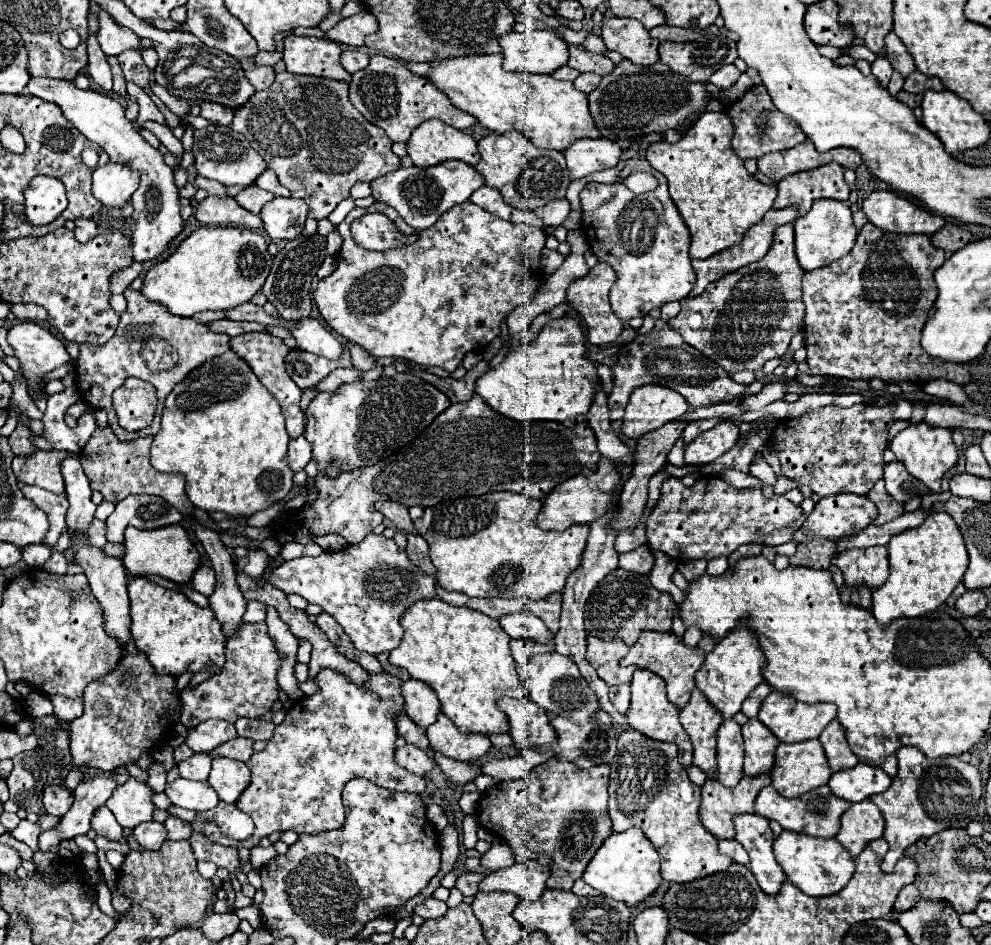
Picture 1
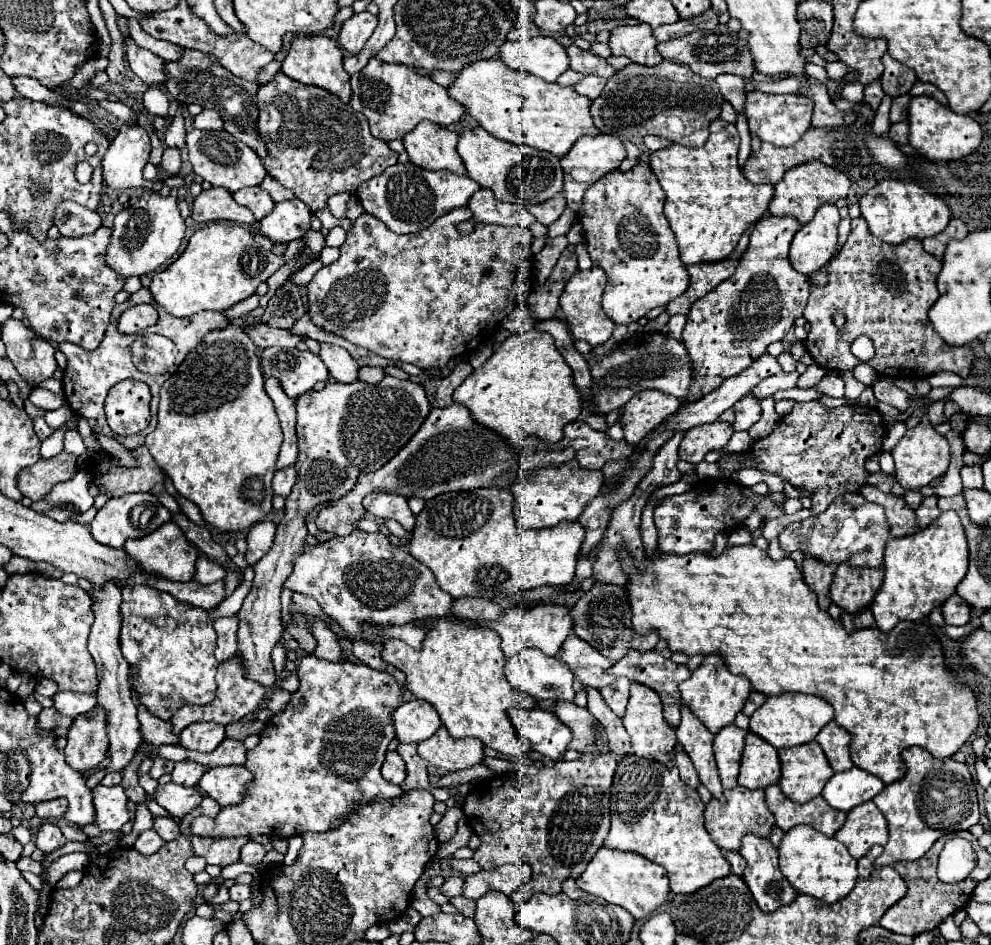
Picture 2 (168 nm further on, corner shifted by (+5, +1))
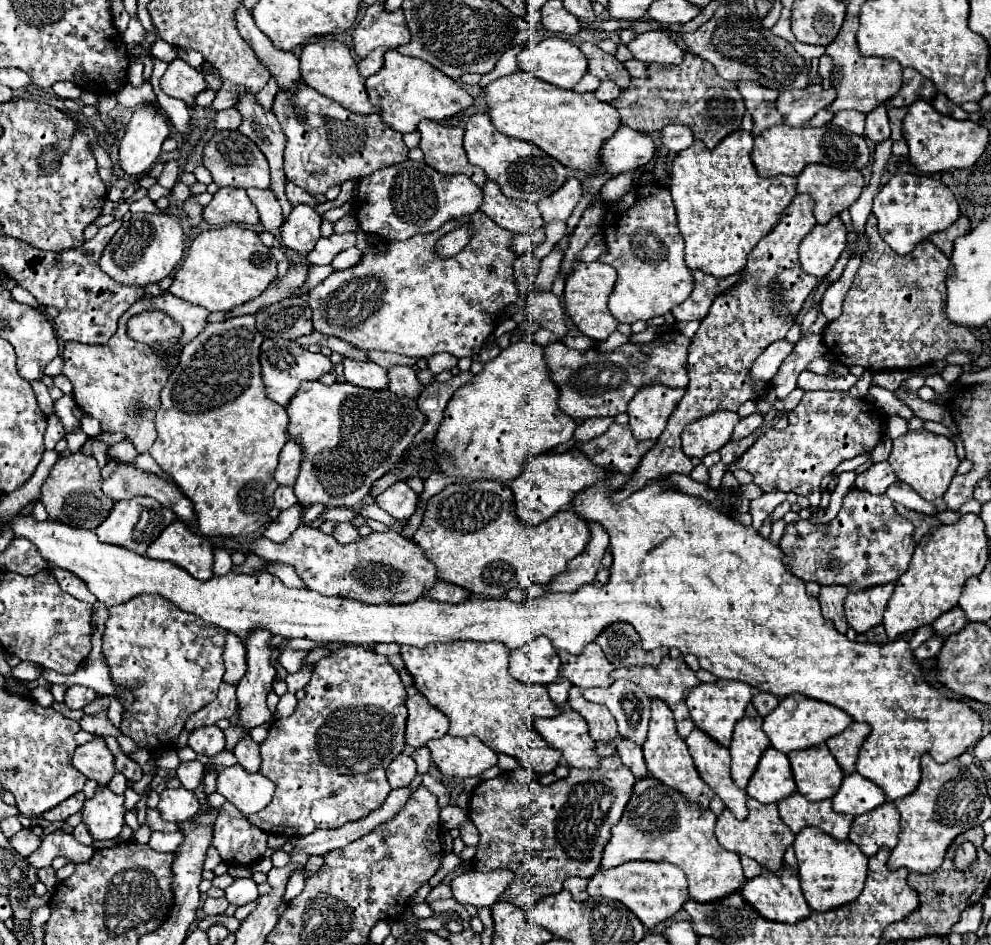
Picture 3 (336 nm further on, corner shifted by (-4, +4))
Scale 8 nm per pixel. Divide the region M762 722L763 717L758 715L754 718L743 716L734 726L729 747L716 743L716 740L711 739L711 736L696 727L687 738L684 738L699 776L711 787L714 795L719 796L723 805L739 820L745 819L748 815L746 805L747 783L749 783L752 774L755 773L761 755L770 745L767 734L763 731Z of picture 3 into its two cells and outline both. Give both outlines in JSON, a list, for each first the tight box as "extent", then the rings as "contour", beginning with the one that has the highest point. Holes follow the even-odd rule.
[{"extent":[729,716,770,790],"contour":[[[743,716],[736,722],[729,743],[730,774],[733,783],[740,790],[746,790],[747,783],[757,769],[761,755],[770,745],[762,727],[763,717]]]},{"extent":[685,728,748,820],"contour":[[[696,728],[685,739],[699,776],[719,796],[723,805],[739,820],[748,815],[746,790],[733,783],[730,774],[730,752],[728,747],[716,743],[706,732]]]}]

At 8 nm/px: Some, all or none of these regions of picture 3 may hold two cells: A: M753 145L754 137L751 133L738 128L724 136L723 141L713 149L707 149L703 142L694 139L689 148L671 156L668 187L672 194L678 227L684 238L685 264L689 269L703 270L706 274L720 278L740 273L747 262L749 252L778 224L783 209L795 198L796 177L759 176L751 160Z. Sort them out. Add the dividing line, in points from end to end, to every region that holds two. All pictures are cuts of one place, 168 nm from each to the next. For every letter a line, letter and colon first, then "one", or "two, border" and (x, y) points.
A: one

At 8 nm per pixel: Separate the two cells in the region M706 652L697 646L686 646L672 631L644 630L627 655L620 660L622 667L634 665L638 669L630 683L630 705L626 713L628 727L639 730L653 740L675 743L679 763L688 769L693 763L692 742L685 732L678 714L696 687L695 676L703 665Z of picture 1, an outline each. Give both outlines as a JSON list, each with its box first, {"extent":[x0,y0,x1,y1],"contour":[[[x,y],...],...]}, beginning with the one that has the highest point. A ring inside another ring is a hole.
[{"extent":[620,630,706,708],"contour":[[[644,630],[635,644],[630,646],[627,655],[620,660],[622,667],[634,665],[635,667],[652,670],[661,676],[666,684],[667,697],[669,701],[683,708],[691,697],[693,688],[696,687],[695,676],[700,666],[703,665],[706,652],[697,646],[686,646],[684,641],[672,631]]]},{"extent":[626,668,693,769],"contour":[[[643,668],[635,670],[630,683],[630,705],[626,713],[628,727],[639,730],[644,736],[653,740],[675,743],[678,747],[677,758],[679,763],[683,768],[688,769],[693,763],[693,746],[679,721],[679,711],[678,706],[669,701],[666,684],[664,684],[661,676],[652,672],[652,670]]]}]

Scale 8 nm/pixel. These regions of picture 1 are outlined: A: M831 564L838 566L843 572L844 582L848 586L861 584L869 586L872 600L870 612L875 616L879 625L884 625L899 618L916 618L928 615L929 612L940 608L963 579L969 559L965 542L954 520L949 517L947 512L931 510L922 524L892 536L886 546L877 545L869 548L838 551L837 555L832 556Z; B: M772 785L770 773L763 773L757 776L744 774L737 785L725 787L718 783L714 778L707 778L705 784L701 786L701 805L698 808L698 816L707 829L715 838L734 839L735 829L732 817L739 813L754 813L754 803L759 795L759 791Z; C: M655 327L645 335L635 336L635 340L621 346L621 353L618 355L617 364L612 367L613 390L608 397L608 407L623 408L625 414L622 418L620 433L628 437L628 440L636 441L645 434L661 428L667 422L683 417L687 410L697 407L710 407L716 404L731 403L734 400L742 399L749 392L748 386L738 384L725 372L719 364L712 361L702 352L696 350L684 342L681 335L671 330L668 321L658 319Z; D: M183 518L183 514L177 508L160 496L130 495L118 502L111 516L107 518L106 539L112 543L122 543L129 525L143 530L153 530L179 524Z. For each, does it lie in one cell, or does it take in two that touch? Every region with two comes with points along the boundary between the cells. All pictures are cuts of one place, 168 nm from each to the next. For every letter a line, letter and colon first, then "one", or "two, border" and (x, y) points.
A: two, border (886, 545), (888, 575), (882, 584), (871, 589)
B: one
C: two, border (692, 407), (671, 387), (660, 383), (646, 383), (629, 395), (625, 408)
D: one

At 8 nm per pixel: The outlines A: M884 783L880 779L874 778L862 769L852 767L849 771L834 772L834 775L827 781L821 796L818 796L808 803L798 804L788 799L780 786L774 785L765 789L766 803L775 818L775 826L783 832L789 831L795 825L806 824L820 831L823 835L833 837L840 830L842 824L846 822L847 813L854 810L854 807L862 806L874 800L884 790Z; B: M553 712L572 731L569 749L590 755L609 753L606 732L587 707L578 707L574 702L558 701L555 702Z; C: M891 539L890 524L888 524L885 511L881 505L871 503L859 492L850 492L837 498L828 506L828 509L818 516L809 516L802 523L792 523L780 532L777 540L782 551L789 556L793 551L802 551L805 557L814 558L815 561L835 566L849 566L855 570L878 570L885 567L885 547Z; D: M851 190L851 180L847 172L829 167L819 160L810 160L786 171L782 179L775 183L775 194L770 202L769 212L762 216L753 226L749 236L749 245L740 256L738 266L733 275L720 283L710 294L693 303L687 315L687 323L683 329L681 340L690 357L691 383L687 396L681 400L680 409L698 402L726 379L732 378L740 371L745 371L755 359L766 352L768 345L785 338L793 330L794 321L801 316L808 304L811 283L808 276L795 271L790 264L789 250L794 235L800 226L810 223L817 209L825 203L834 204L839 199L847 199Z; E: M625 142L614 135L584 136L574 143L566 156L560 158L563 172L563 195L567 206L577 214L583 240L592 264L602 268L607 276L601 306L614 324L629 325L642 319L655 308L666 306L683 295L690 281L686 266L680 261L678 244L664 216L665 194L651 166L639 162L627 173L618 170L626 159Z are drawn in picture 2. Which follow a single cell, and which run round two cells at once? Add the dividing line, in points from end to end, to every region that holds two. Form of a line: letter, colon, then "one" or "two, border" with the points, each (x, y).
A: two, border (821, 795), (832, 807), (846, 813)
B: one
C: one
D: two, border (768, 213), (778, 216), (791, 214), (801, 224)
E: two, border (617, 170), (614, 169), (604, 174), (584, 193), (577, 214)

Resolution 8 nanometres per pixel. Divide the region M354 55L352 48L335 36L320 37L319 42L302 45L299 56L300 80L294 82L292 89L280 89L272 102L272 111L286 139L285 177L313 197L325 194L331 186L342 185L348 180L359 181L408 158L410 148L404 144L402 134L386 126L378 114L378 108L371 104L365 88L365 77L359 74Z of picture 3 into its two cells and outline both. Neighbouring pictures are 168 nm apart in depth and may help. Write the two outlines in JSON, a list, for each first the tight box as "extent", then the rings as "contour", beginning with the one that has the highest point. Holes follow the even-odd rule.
[{"extent":[300,36,378,115],"contour":[[[335,36],[320,37],[319,42],[306,43],[301,46],[300,79],[318,90],[323,96],[338,102],[343,108],[358,115],[378,113],[373,107],[365,88],[365,77],[359,74],[352,48],[337,40]]]},{"extent":[272,79,410,197],"contour":[[[301,79],[294,82],[292,89],[284,87],[277,92],[272,111],[286,139],[285,177],[313,197],[325,194],[331,186],[342,185],[348,180],[359,181],[408,158],[410,148],[404,144],[402,134],[386,126],[380,114],[352,113]]]}]

